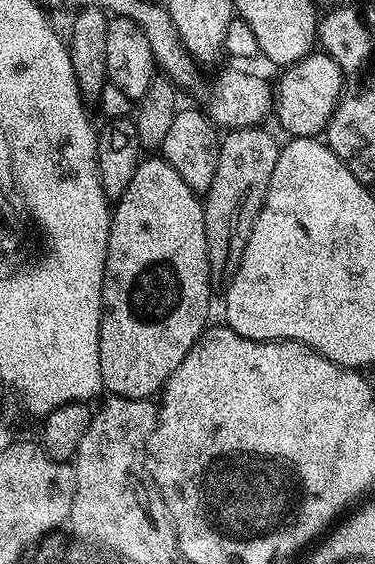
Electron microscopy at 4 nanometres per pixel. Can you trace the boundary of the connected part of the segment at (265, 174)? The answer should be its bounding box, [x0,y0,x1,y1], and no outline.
[203,125,281,285]

